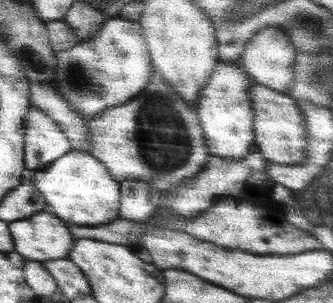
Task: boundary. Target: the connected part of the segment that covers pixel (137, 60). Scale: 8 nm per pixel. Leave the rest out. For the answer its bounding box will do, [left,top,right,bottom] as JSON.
[54,18,151,121]

